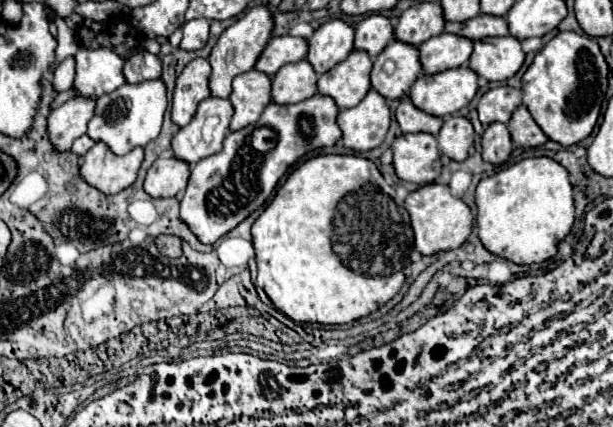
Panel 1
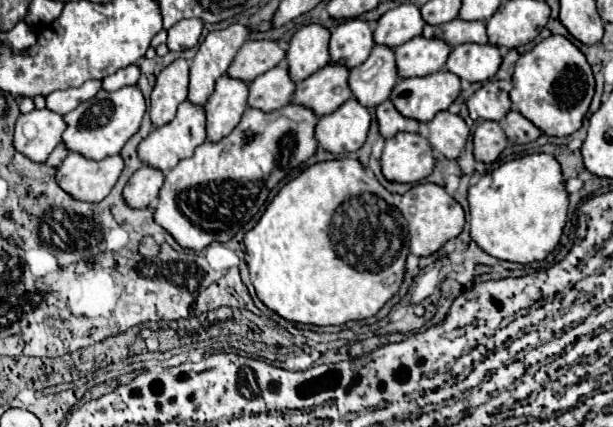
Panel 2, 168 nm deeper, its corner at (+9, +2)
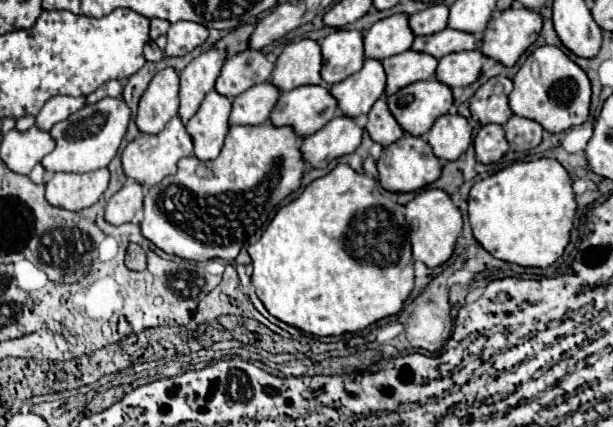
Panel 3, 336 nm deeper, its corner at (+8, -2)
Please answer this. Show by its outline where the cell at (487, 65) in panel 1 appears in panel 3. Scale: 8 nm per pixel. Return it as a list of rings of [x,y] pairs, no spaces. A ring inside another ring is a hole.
[[[461,51],[445,55],[443,59],[439,59],[439,65],[435,69],[435,79],[451,89],[467,87],[479,77],[485,59],[487,57],[481,55],[479,51]]]

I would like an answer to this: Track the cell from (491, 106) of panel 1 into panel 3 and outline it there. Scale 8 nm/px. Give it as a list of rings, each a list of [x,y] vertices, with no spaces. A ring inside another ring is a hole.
[[[493,77],[485,81],[469,101],[473,119],[477,119],[481,125],[487,123],[505,125],[507,119],[513,115],[513,111],[509,109],[511,89],[513,83],[507,77]]]

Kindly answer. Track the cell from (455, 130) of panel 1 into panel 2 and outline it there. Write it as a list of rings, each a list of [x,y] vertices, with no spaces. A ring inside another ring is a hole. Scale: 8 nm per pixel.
[[[440,111],[428,123],[428,129],[430,129],[428,141],[432,149],[436,149],[446,159],[456,159],[470,135],[464,119],[460,115],[452,115],[450,111]]]

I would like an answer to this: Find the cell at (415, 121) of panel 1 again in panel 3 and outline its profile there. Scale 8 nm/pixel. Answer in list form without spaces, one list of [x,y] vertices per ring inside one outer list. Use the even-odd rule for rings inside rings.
[[[377,99],[375,105],[371,107],[369,115],[367,115],[367,133],[373,141],[381,143],[383,147],[391,145],[393,141],[403,137],[403,129],[399,127],[399,123],[395,121],[395,117],[389,113],[385,99]]]

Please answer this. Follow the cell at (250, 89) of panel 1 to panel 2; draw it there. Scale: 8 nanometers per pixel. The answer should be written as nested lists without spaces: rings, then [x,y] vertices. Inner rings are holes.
[[[222,75],[216,83],[212,97],[206,103],[206,131],[208,141],[218,141],[226,137],[242,119],[248,109],[248,83]]]

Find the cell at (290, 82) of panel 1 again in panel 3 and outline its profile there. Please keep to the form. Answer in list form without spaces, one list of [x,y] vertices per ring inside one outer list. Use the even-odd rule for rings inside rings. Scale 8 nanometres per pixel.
[[[261,83],[237,95],[233,99],[233,109],[229,115],[229,125],[261,125],[269,119],[271,109],[279,99],[279,91],[271,83]]]

